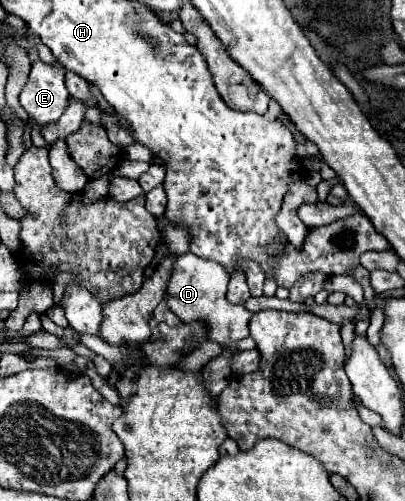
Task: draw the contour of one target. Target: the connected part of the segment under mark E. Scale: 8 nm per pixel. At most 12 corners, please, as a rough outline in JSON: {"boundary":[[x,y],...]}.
{"boundary":[[33,61],[21,107],[39,123],[69,105],[67,69]]}

